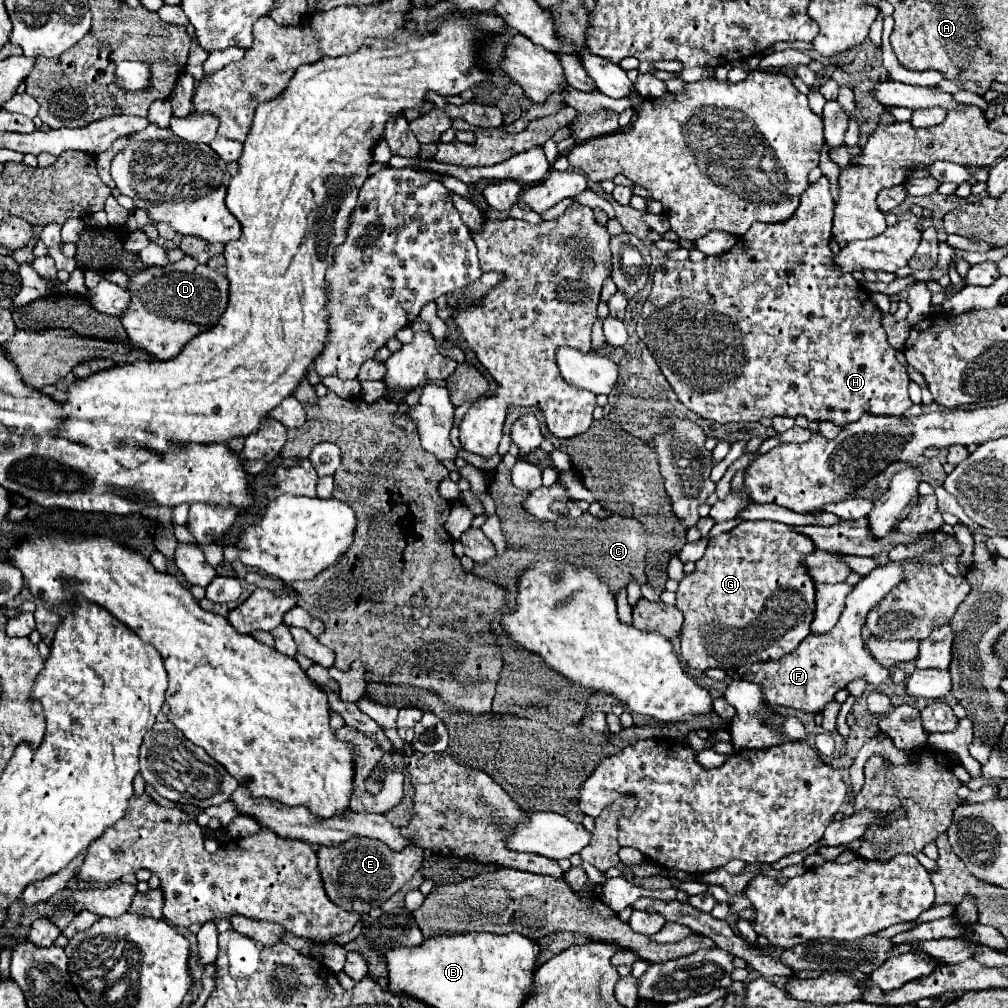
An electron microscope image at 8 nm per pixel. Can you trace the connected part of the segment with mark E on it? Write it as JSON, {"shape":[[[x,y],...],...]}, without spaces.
{"shape":[[[354,836],[340,846],[318,846],[318,872],[328,898],[348,912],[368,914],[374,906],[382,906],[422,868],[424,850],[406,846],[396,852],[374,838]]]}

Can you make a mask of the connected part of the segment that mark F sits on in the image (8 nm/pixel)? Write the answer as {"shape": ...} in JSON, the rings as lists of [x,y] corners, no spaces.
{"shape":[[[948,534],[946,540],[936,542],[936,546],[932,550],[926,550],[914,558],[908,558],[908,560],[888,562],[886,566],[872,570],[848,594],[846,608],[844,608],[844,612],[842,612],[842,616],[832,632],[810,634],[808,638],[804,638],[804,642],[800,642],[800,646],[792,654],[786,654],[784,658],[774,660],[774,662],[756,662],[748,668],[740,668],[738,670],[740,676],[748,678],[752,682],[760,682],[764,686],[764,696],[768,698],[770,704],[790,706],[790,708],[796,708],[802,712],[822,712],[824,706],[834,698],[834,694],[838,690],[842,690],[854,678],[866,676],[866,680],[870,684],[874,684],[874,686],[882,684],[890,676],[890,670],[884,668],[882,664],[878,664],[874,658],[870,658],[870,654],[864,652],[864,644],[860,638],[860,632],[862,632],[864,622],[866,622],[866,614],[872,610],[872,606],[876,606],[880,600],[884,600],[884,596],[894,586],[904,582],[904,564],[906,562],[916,562],[922,566],[924,564],[938,566],[938,564],[942,564],[942,560],[946,556],[960,558],[960,554],[962,554],[962,546],[960,546],[958,538]]]}

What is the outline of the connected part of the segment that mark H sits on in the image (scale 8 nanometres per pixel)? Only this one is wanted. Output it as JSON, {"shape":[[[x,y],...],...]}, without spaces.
{"shape":[[[822,176],[816,184],[810,184],[810,188],[800,196],[800,206],[794,212],[794,216],[780,224],[764,224],[754,222],[750,230],[738,238],[738,244],[734,244],[728,252],[718,256],[706,256],[702,262],[666,262],[664,266],[656,268],[656,274],[652,278],[652,290],[648,300],[642,306],[642,312],[636,322],[636,332],[640,340],[648,346],[654,360],[658,362],[662,374],[674,388],[676,396],[682,400],[682,404],[696,412],[702,418],[716,420],[722,424],[728,422],[758,422],[762,416],[792,416],[798,414],[806,416],[808,420],[832,420],[834,424],[848,424],[858,420],[862,414],[882,414],[882,416],[902,416],[910,406],[912,400],[908,396],[908,372],[898,362],[896,350],[888,344],[886,332],[882,328],[882,312],[872,302],[870,294],[862,290],[860,282],[854,280],[852,274],[846,274],[840,270],[840,266],[834,264],[834,256],[830,250],[832,240],[832,218],[834,218],[834,200],[830,196],[830,184],[828,178]]]}

